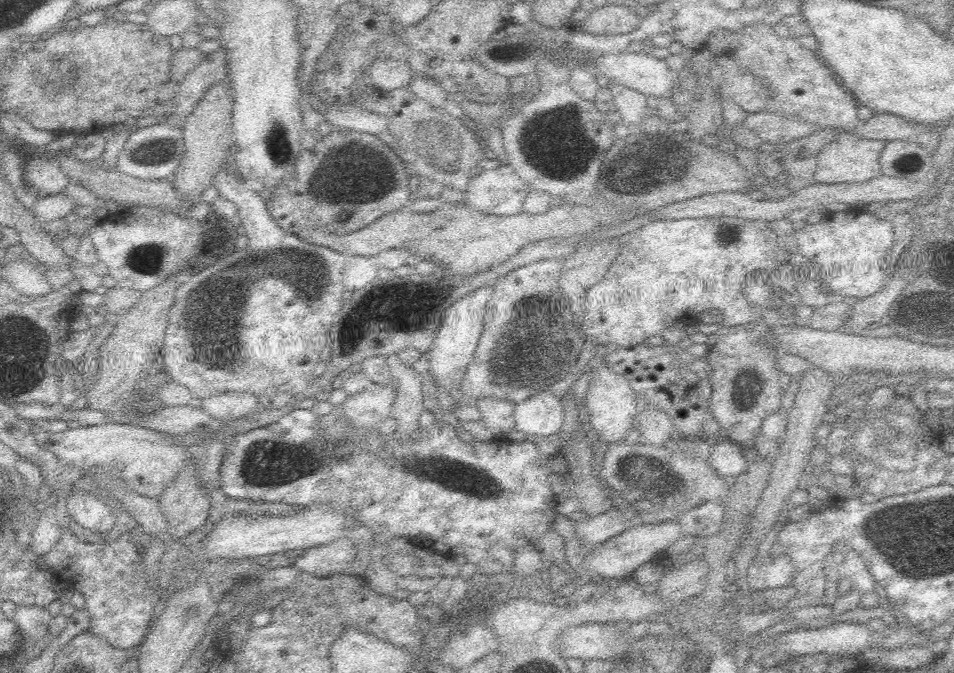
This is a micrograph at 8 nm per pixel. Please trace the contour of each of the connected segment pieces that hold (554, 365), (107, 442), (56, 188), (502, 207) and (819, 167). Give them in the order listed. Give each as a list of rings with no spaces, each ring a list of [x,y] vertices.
[[[540,260],[496,280],[476,354],[460,384],[459,390],[470,396],[462,396],[460,392],[456,396],[458,401],[473,403],[477,398],[492,396],[519,403],[544,390],[550,382],[562,380],[580,352],[606,352],[606,345],[590,346],[592,342],[586,336],[584,324],[578,326],[572,320],[568,302],[560,292],[562,268],[564,262]]]
[[[98,424],[86,428],[66,429],[54,434],[48,440],[48,450],[52,450],[66,464],[76,464],[84,472],[90,472],[96,464],[112,468],[116,477],[126,480],[126,485],[139,495],[156,498],[162,490],[192,462],[190,448],[180,444],[176,436],[160,434],[148,428],[132,424]]]
[[[34,156],[33,159],[22,163],[22,183],[40,197],[47,197],[56,192],[62,192],[68,184],[66,174],[60,170],[60,166],[54,162],[54,158],[46,156]]]
[[[510,164],[494,170],[484,170],[470,180],[468,200],[474,208],[486,214],[512,216],[522,210],[528,194],[528,184],[516,174]]]
[[[841,132],[833,142],[830,142],[826,148],[822,148],[818,158],[816,158],[816,174],[814,180],[816,183],[824,184],[842,184],[842,183],[860,183],[880,176],[880,154],[884,150],[886,142],[880,140],[866,140],[858,138],[854,134]]]

